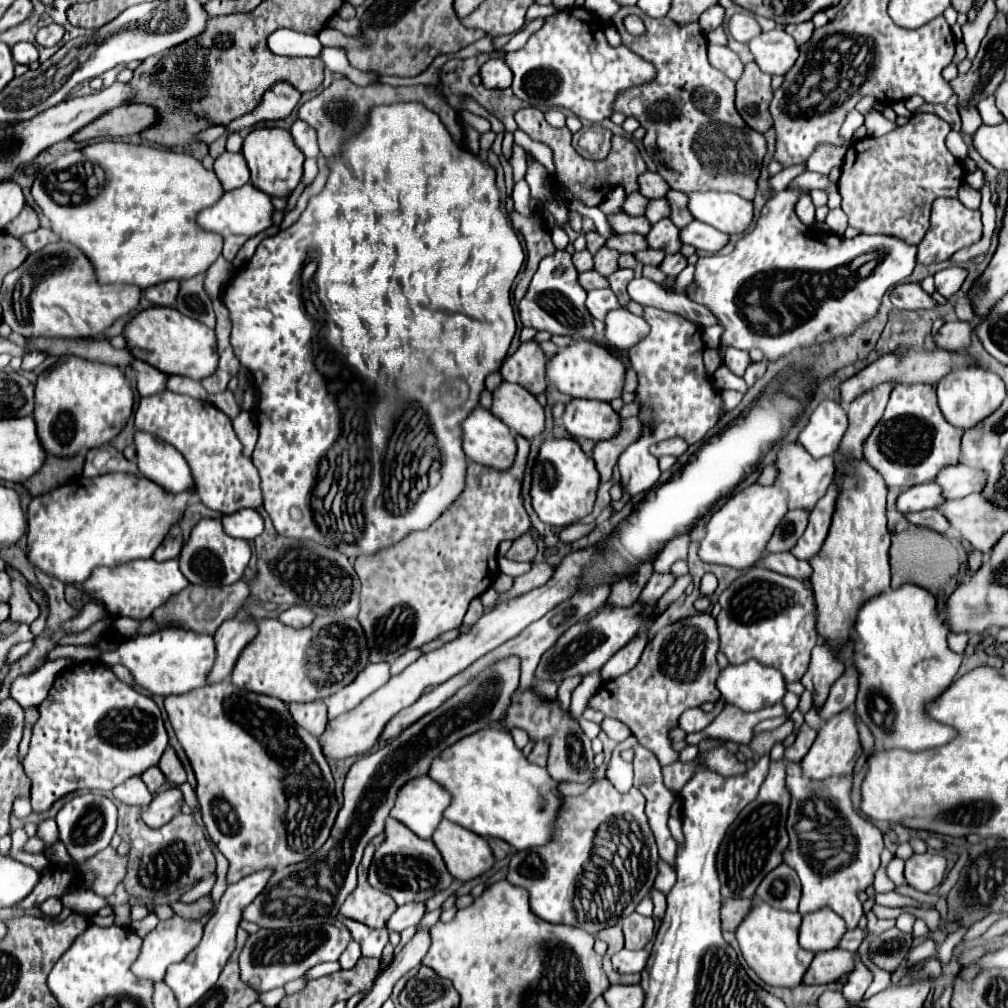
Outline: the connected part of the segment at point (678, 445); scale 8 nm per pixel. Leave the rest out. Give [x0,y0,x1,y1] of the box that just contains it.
[650,438,688,458]

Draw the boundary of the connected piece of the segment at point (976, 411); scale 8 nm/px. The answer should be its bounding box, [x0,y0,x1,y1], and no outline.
[938,366,1006,428]

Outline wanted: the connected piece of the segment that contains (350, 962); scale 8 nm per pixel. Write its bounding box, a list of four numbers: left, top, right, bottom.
[338,940,360,970]

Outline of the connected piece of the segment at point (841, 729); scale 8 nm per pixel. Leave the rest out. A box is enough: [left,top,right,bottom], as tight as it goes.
[800,710,862,780]

